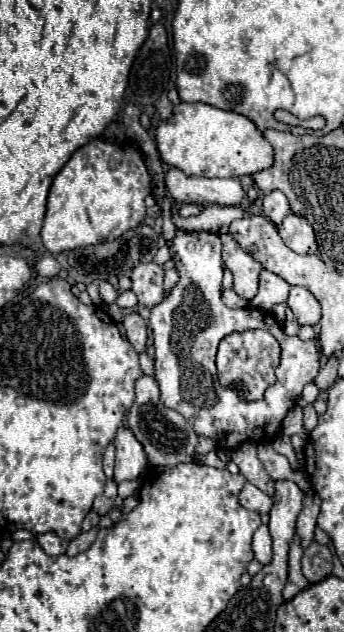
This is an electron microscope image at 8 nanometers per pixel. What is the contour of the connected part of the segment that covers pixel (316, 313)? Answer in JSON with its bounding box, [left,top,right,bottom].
[287,286,321,326]

